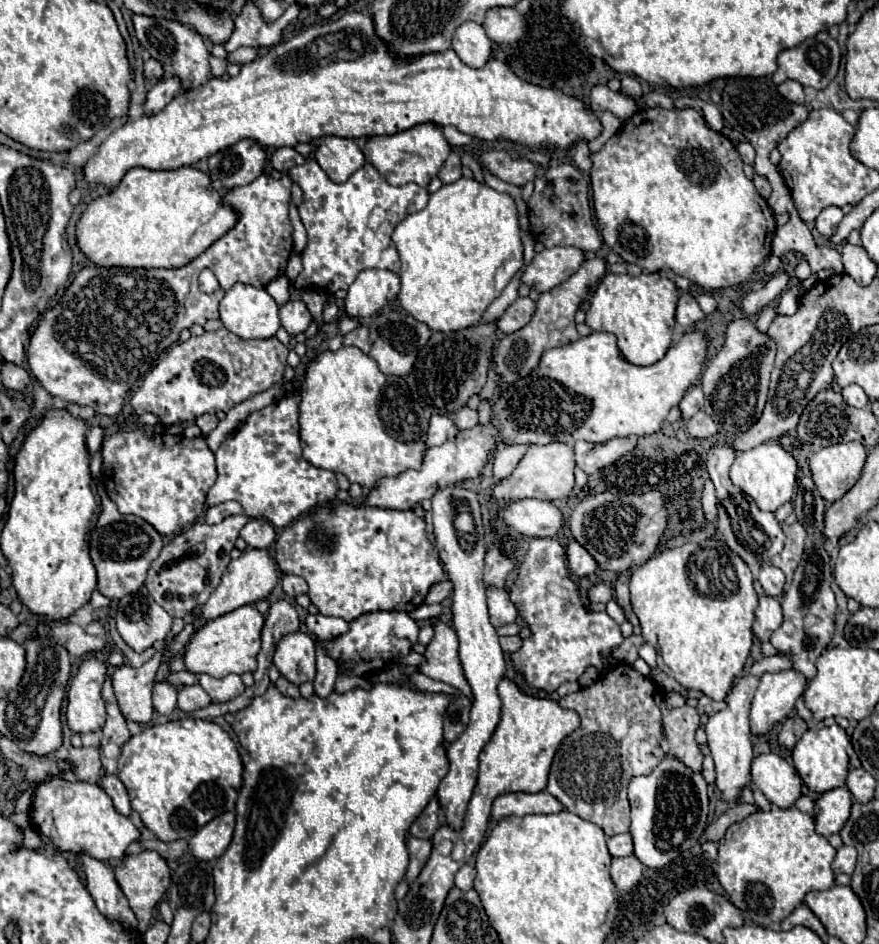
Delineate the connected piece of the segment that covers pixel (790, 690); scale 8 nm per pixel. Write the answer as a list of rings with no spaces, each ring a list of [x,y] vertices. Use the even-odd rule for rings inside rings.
[[[794,670],[764,674],[760,678],[750,710],[752,736],[766,736],[774,728],[774,724],[786,720],[804,690],[806,680]]]

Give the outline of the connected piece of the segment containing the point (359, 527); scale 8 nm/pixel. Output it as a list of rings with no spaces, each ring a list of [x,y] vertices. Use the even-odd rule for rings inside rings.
[[[338,502],[336,508],[324,504],[290,524],[276,542],[276,564],[284,574],[302,576],[310,586],[310,600],[324,616],[338,616],[346,622],[366,612],[418,608],[430,586],[446,580],[438,550],[426,538],[426,524],[412,510],[388,510],[378,506],[352,506]]]

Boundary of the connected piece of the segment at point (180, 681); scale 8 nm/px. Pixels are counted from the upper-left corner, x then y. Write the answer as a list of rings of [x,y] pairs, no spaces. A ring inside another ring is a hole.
[[[184,670],[184,672],[178,672],[178,674],[170,674],[168,676],[168,682],[172,682],[174,686],[190,686],[190,684],[196,684],[196,674]]]

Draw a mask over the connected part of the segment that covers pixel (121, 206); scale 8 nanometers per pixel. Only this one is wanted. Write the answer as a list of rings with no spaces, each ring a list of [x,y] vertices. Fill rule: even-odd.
[[[182,166],[176,170],[132,168],[122,178],[116,190],[88,204],[88,210],[78,220],[76,238],[80,250],[96,266],[182,268],[194,258],[198,258],[204,250],[208,250],[228,230],[232,230],[236,222],[238,222],[238,212],[222,202],[222,196],[212,188],[212,182],[204,172],[192,166]]]

